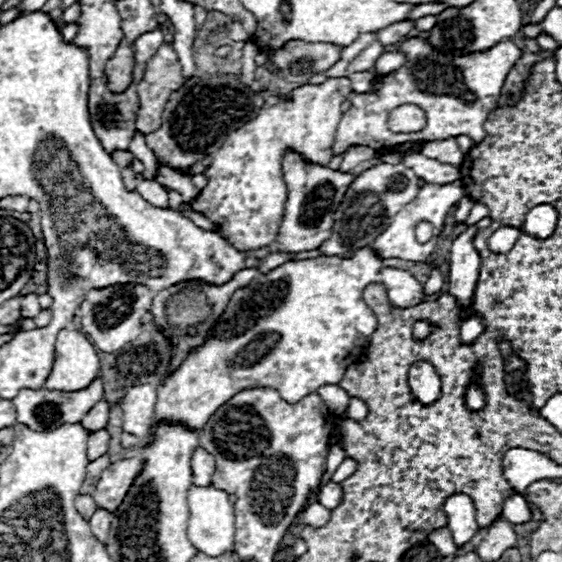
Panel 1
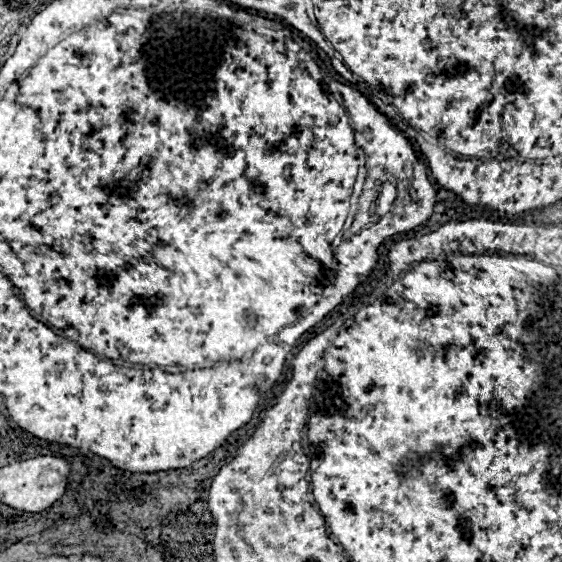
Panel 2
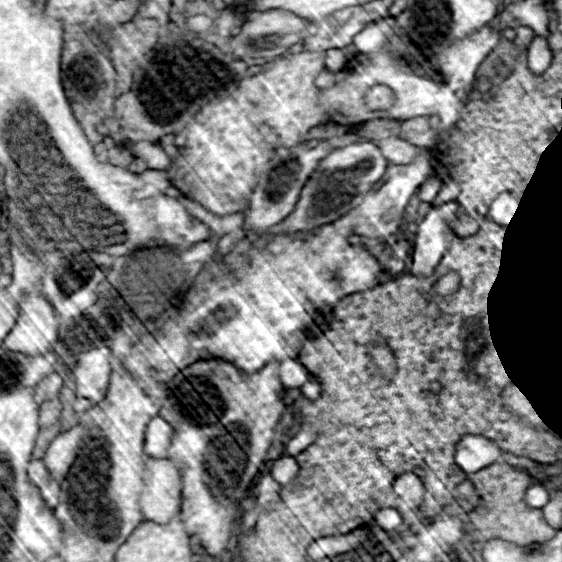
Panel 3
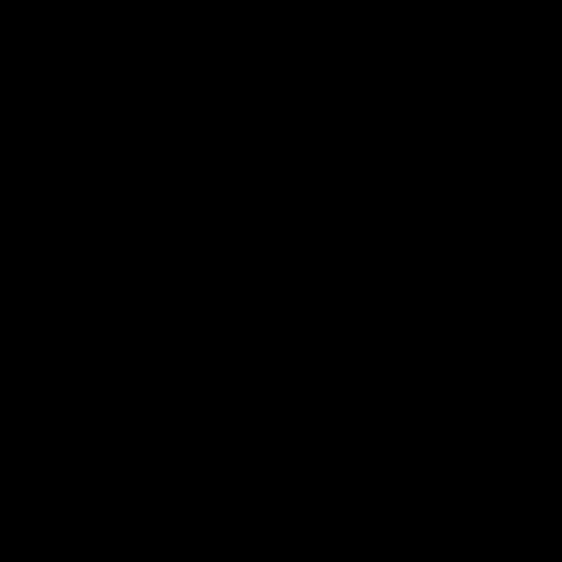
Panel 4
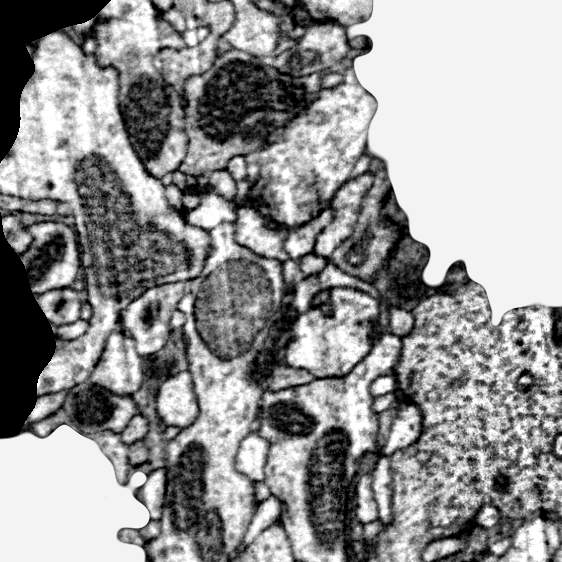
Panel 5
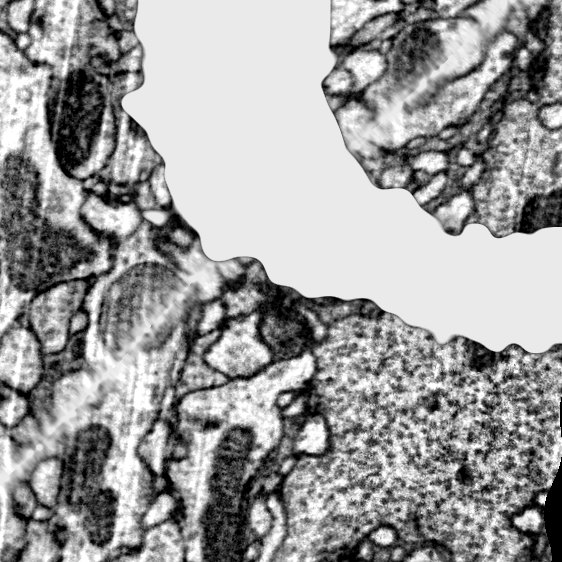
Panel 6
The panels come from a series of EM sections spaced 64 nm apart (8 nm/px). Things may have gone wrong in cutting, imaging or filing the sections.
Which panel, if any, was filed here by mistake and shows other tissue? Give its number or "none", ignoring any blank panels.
2

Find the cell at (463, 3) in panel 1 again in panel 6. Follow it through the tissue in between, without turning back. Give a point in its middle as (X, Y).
(450, 5)

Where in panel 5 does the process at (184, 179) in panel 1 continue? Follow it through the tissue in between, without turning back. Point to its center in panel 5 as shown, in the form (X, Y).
(221, 183)

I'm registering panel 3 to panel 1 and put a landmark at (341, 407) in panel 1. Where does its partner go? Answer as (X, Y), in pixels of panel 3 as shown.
(297, 382)

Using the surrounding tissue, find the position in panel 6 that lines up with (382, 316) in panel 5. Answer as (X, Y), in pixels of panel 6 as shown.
(298, 326)

